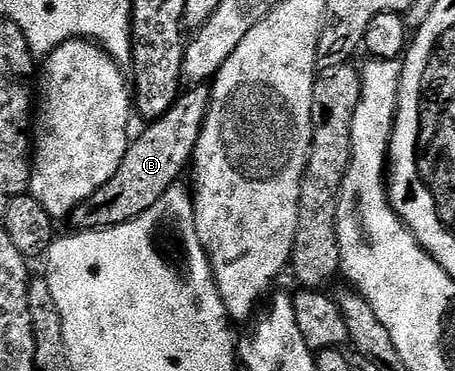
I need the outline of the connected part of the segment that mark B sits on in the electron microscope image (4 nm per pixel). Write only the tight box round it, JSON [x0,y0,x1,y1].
[70,85,211,231]

